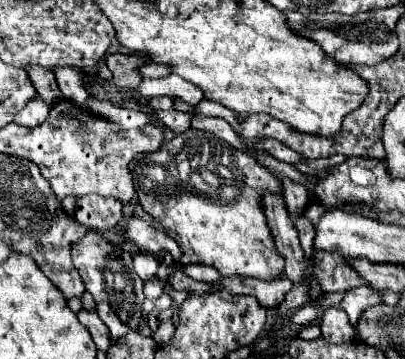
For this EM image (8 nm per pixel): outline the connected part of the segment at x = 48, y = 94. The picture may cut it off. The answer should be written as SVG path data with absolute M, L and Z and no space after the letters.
M36 65L26 67L24 71L26 71L26 75L30 77L30 81L32 81L32 85L36 87L36 91L42 95L42 99L44 99L48 105L52 105L52 103L56 103L58 99L62 99L62 93L60 93L60 89L58 89L58 83L56 83L52 71L46 71L46 69L36 67Z

